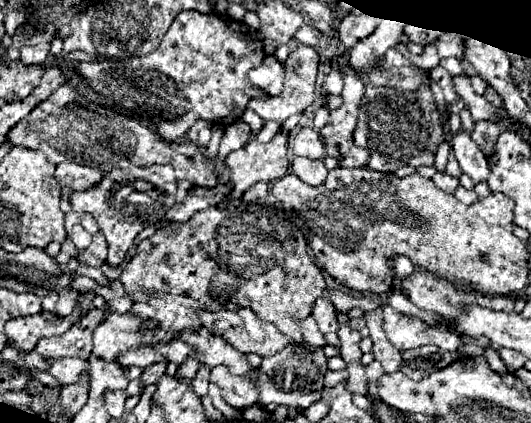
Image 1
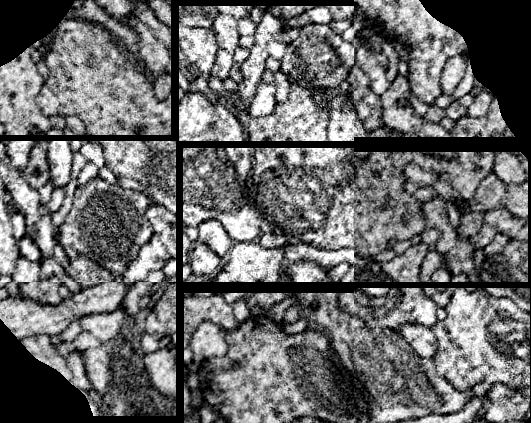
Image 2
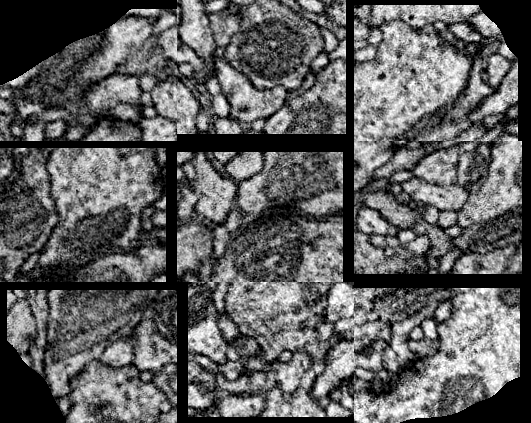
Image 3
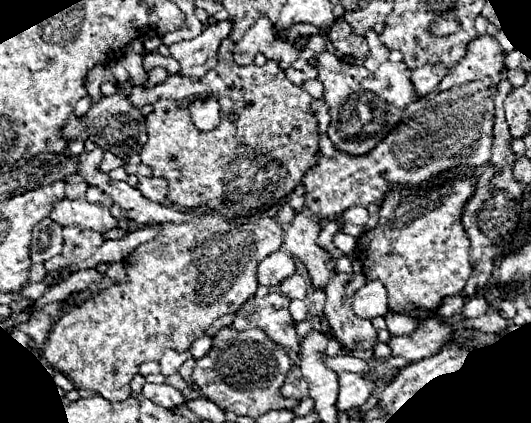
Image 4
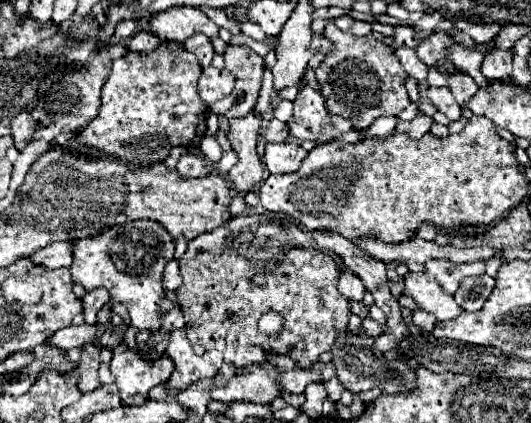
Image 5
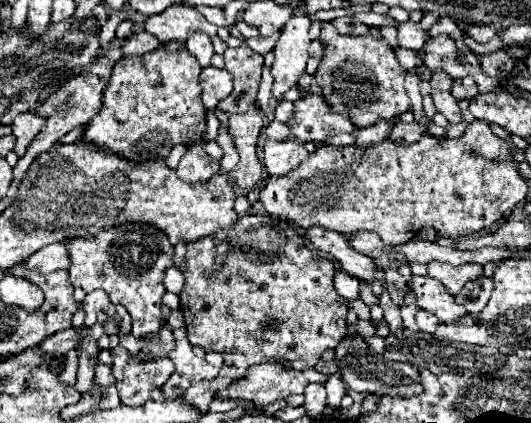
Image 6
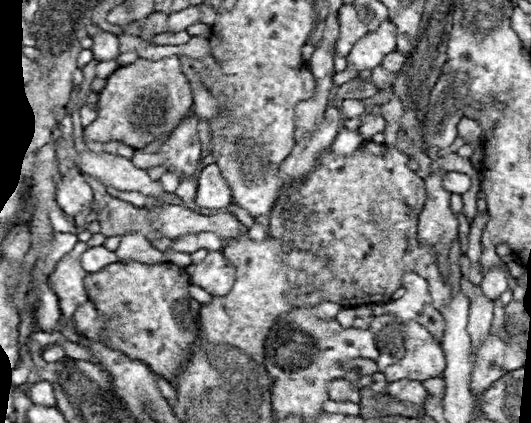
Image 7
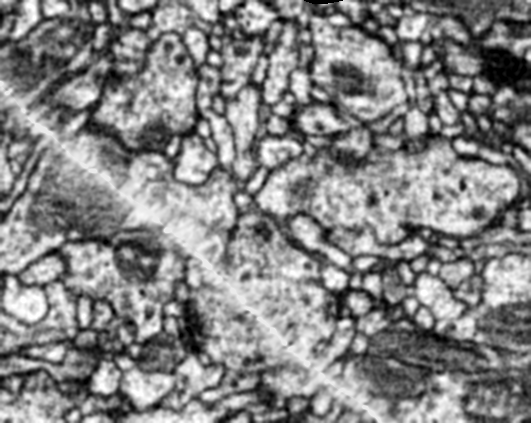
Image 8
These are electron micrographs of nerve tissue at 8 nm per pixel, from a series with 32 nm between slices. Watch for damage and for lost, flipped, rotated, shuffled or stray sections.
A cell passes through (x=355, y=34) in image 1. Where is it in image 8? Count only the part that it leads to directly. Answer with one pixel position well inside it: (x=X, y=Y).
(x=255, y=17)

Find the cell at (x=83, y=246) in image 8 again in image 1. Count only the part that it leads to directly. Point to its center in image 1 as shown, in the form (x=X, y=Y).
(x=126, y=201)

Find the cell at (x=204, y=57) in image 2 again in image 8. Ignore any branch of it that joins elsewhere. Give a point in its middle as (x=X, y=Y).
(x=454, y=273)

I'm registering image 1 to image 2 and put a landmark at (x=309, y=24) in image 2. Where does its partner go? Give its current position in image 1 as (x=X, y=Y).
(x=318, y=402)

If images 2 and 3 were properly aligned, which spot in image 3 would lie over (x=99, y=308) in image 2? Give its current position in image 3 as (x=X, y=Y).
(x=186, y=23)

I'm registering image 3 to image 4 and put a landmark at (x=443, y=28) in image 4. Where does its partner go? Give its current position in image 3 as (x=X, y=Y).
(x=100, y=407)

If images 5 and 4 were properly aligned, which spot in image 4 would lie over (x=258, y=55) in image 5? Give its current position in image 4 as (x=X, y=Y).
(x=346, y=346)

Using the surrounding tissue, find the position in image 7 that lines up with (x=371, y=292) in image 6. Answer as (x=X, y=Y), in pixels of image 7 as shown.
(x=357, y=115)

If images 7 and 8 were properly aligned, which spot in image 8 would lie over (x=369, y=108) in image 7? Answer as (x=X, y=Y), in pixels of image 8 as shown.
(x=374, y=299)

